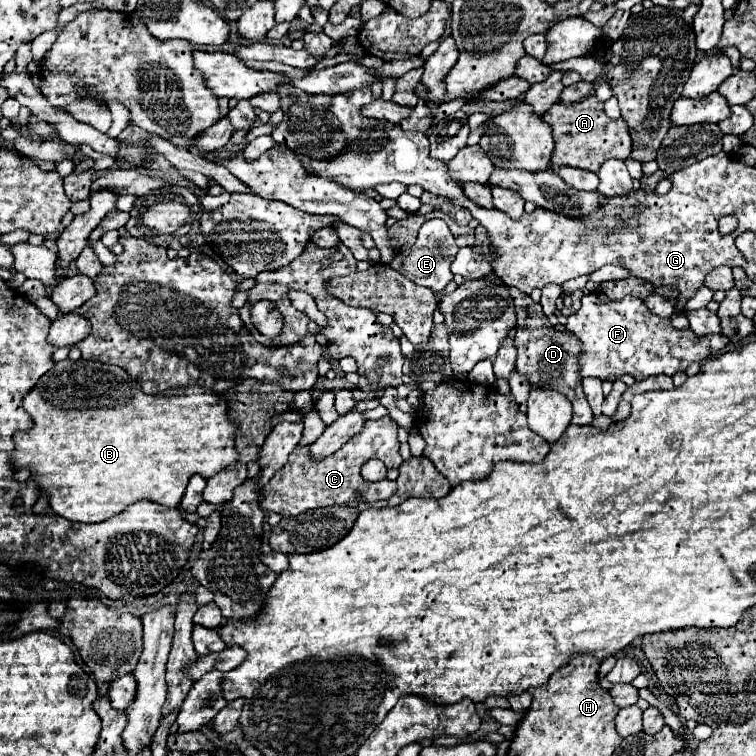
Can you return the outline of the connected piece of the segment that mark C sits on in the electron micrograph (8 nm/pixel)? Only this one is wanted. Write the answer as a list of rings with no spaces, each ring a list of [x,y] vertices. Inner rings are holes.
[[[385,415],[377,420],[367,420],[362,431],[347,441],[337,453],[323,461],[311,461],[309,459],[309,447],[295,447],[295,451],[289,455],[289,461],[271,481],[261,489],[261,501],[259,505],[265,511],[275,511],[281,517],[295,517],[299,513],[317,509],[317,507],[329,507],[329,505],[343,505],[343,503],[371,503],[389,499],[397,491],[395,481],[377,481],[367,483],[361,477],[361,465],[369,459],[379,459],[385,463],[385,467],[399,467],[401,455],[399,455],[399,439],[397,439],[397,423]]]

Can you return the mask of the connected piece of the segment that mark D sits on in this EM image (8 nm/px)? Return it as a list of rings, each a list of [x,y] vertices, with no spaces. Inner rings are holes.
[[[509,289],[517,307],[517,327],[515,327],[515,345],[517,345],[517,365],[515,369],[529,377],[533,387],[553,387],[569,397],[573,403],[573,425],[589,425],[593,421],[591,407],[581,389],[579,373],[579,339],[569,331],[555,331],[539,303],[533,303],[529,295],[519,289]]]

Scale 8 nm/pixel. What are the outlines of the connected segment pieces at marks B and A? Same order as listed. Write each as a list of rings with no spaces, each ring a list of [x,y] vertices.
[[[65,359],[39,379],[27,393],[23,407],[35,427],[13,437],[15,469],[29,467],[41,491],[49,493],[53,511],[69,521],[99,523],[141,499],[177,507],[191,475],[209,479],[237,461],[237,425],[227,415],[227,401],[215,391],[197,385],[186,387],[183,394],[148,395],[121,367],[87,359]]]
[[[595,95],[579,103],[555,103],[545,113],[545,123],[553,127],[553,139],[555,139],[551,167],[571,165],[597,173],[607,159],[615,157],[625,161],[631,153],[631,135],[627,123],[623,119],[615,119],[615,121],[609,119],[603,111],[603,103]]]

